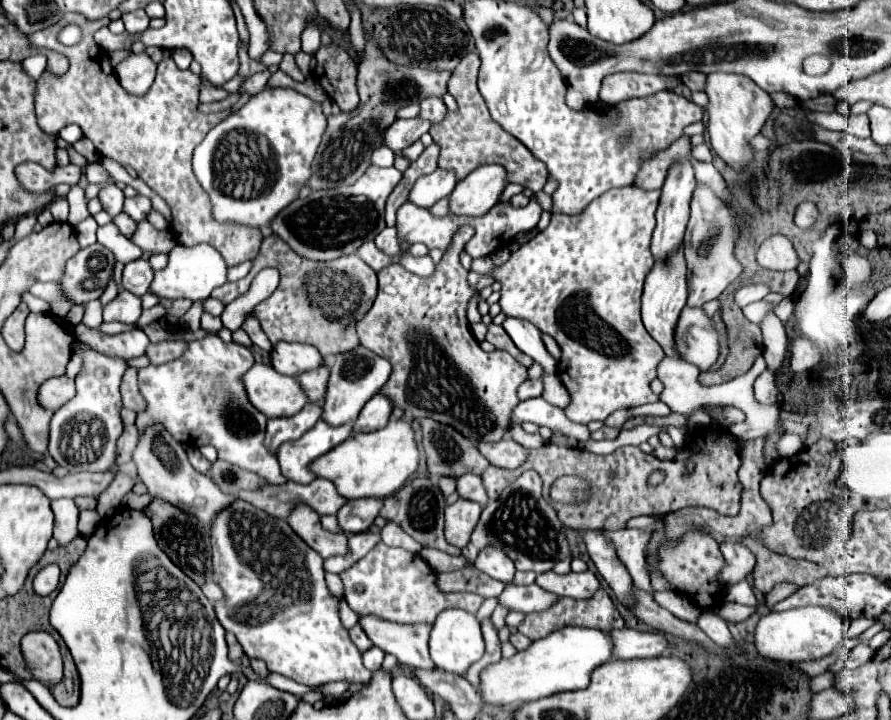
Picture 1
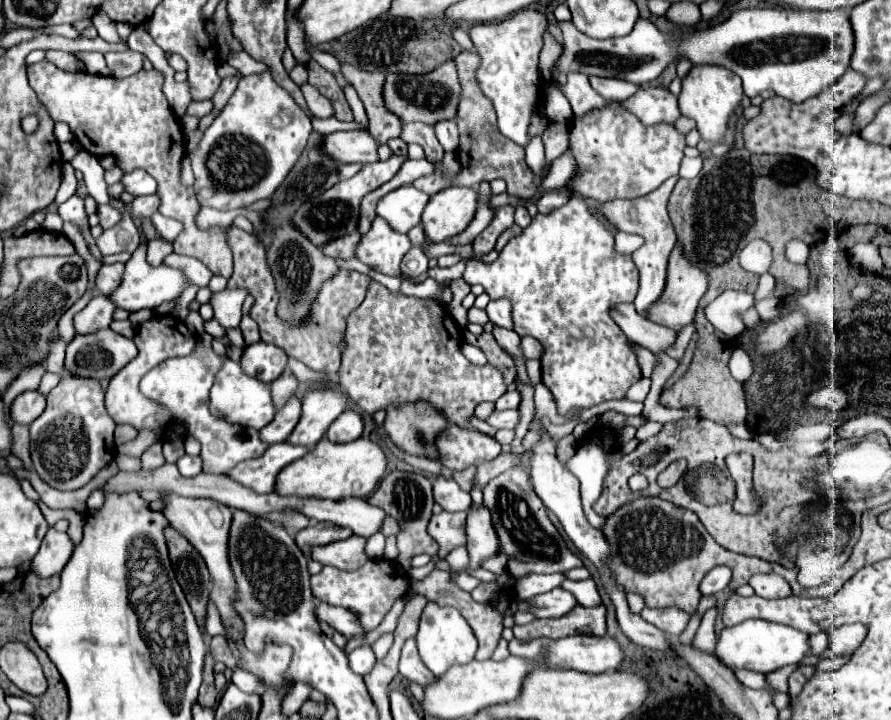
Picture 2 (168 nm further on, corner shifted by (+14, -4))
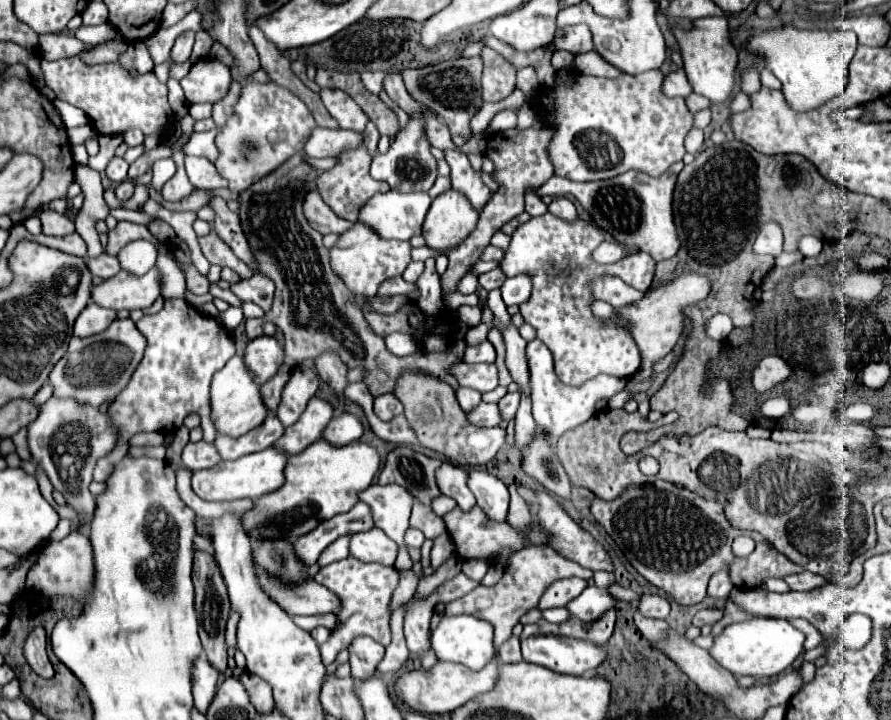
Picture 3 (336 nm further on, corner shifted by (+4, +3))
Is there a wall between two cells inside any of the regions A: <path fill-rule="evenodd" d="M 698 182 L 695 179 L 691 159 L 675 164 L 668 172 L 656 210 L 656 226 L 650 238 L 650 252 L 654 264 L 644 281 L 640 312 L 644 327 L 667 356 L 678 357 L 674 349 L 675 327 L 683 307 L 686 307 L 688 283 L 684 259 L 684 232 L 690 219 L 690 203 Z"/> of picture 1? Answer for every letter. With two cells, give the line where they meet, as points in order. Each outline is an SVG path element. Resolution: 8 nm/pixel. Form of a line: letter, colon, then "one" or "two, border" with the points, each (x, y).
A: two, border (682, 245), (679, 245), (669, 255), (654, 259)

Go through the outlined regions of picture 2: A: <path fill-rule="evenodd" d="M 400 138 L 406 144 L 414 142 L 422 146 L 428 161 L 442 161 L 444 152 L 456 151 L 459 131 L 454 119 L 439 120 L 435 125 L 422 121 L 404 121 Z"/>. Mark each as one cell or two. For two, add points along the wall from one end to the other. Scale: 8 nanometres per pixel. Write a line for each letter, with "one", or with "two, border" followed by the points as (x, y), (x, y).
A: two, border (434, 125), (433, 131), (444, 151)

